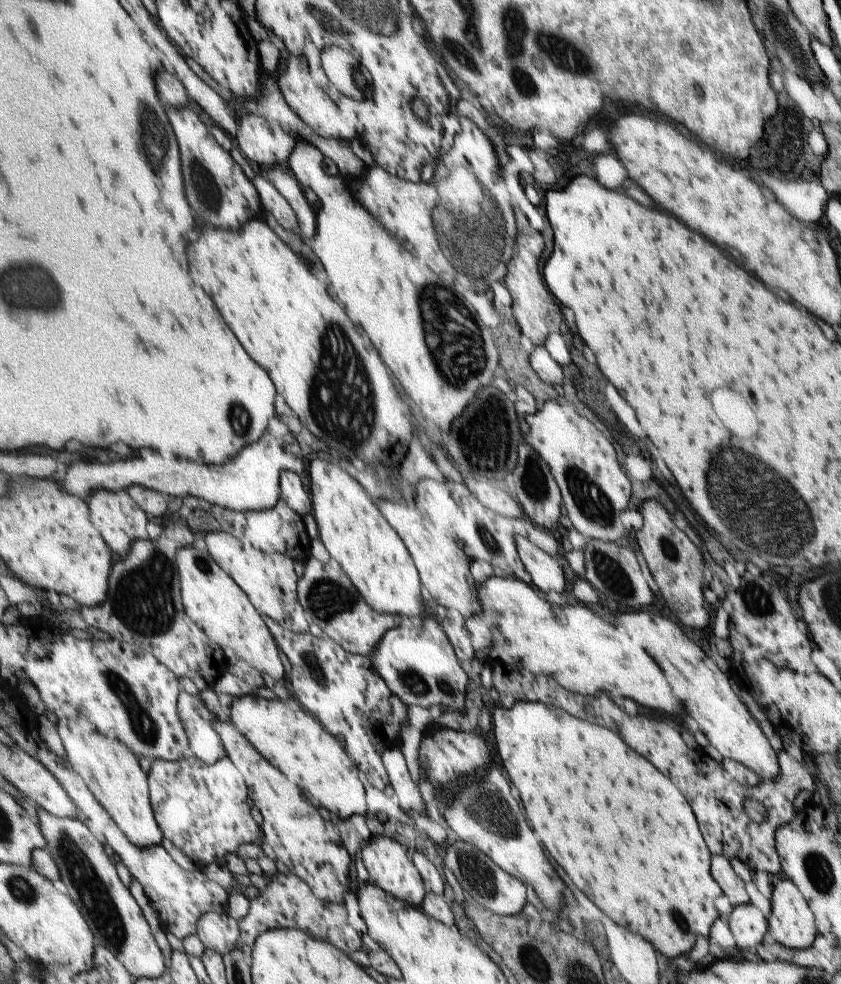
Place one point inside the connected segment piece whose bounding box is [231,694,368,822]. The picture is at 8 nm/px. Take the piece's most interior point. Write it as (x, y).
(292, 739)

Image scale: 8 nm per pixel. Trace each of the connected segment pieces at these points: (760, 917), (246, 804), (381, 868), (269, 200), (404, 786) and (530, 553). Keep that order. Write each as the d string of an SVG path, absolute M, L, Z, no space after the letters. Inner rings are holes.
M748 903L734 907L728 922L736 946L748 956L753 957L756 946L763 943L764 934L769 932L769 922L766 916L758 907Z
M196 755L181 761L155 759L149 773L149 781L153 805L165 837L187 854L199 868L216 862L226 865L227 856L237 853L242 844L261 845L266 842L264 828L252 816L254 802L250 796L247 778L229 756L217 765L204 762Z
M377 835L366 840L361 849L364 864L370 874L369 882L381 886L382 890L415 907L422 906L424 881L416 865L408 858L408 852L404 845L398 844L396 840L392 840L392 837Z
M266 176L262 178L256 178L253 180L258 187L258 190L262 195L262 204L266 208L265 214L269 213L270 218L276 217L281 225L284 225L288 230L294 230L294 232L302 232L300 230L299 216L296 214L296 210L290 201L276 186L273 182L270 182Z
M394 747L386 752L384 763L387 766L391 786L399 800L399 807L406 813L417 810L427 814L421 789L416 787L416 784L412 781L400 748Z
M522 535L515 536L514 540L520 560L530 573L532 585L543 593L552 590L558 594L564 593L564 572L556 559Z

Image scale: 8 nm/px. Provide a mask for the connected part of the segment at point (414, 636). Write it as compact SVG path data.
M425 614L422 620L422 630L411 630L404 624L388 630L376 650L370 654L370 666L385 679L390 690L396 693L406 706L430 708L434 702L438 702L441 710L456 708L463 712L468 676L454 656L455 648L452 648L449 637L440 626L440 619L436 620L434 616Z

